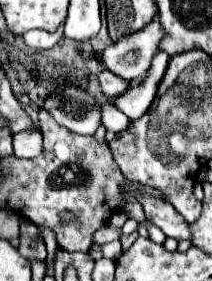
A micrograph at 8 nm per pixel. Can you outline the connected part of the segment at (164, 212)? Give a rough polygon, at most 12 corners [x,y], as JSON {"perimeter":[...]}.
{"perimeter":[[143,195],[145,217],[167,237],[189,239],[189,225],[167,201]]}

